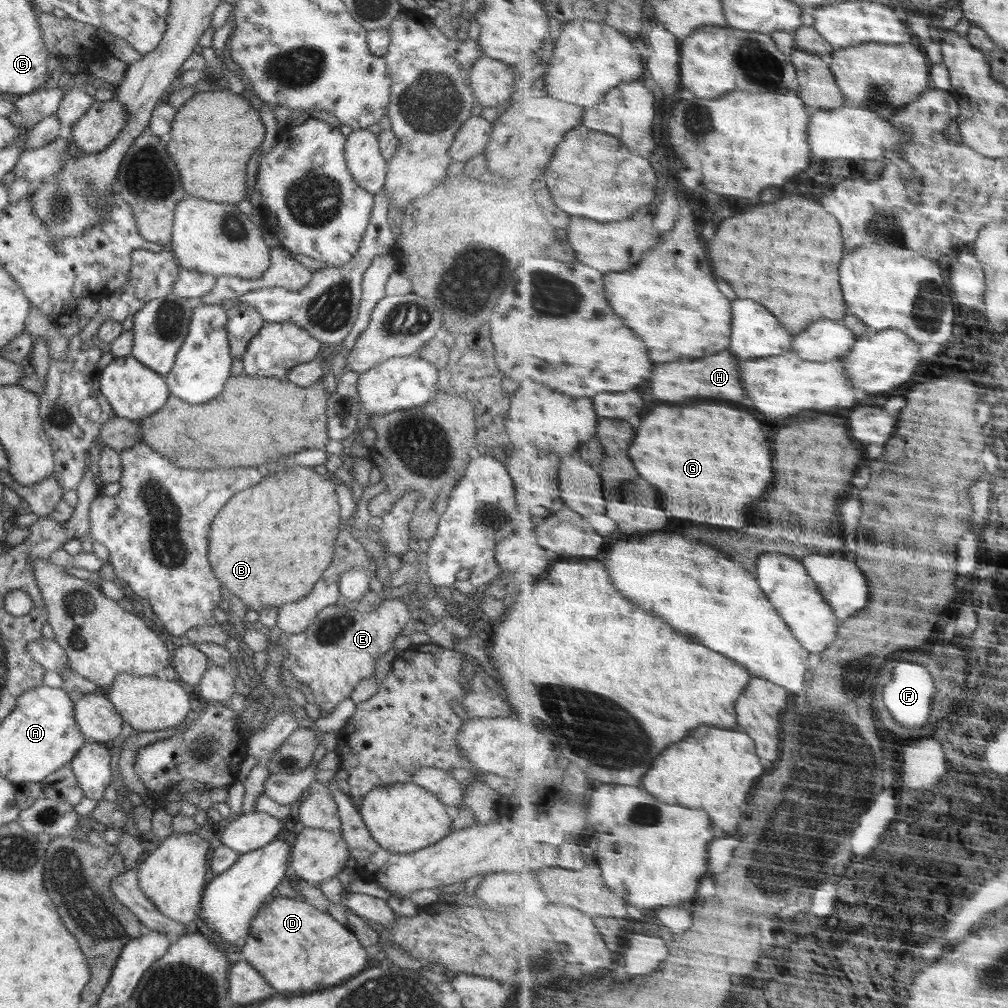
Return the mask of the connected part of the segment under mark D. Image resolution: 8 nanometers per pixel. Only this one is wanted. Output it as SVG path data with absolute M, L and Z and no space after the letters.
M276 897L262 905L252 920L246 944L240 946L242 954L278 992L302 994L330 988L354 978L368 965L366 949L354 933L320 910L304 900Z

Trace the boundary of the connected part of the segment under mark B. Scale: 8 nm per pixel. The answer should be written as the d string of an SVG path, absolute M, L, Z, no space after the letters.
M300 464L266 476L260 484L234 494L218 511L209 530L208 548L212 554L207 556L221 585L257 613L264 607L280 608L305 598L331 565L334 542L340 532L340 505L334 483L328 478Z

